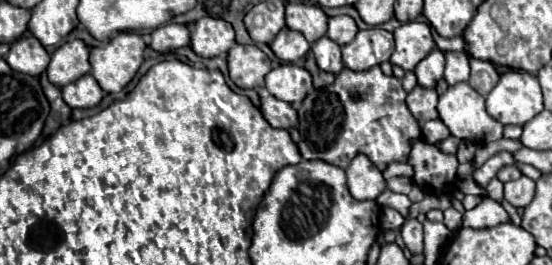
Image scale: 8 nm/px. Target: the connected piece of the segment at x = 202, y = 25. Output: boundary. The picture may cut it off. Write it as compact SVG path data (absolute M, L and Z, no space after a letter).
M202 17L196 21L192 31L192 49L200 57L224 55L234 43L234 29L228 21L214 17Z

